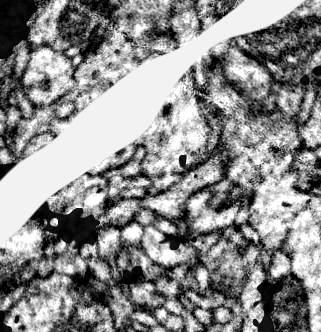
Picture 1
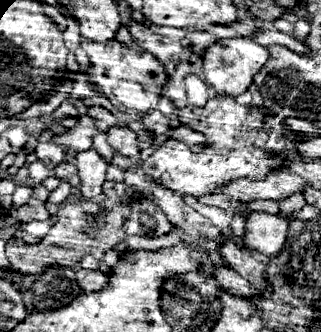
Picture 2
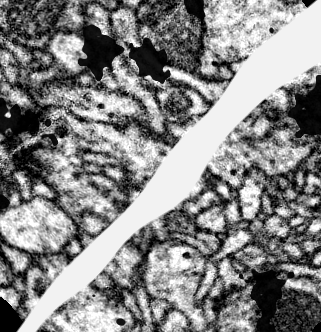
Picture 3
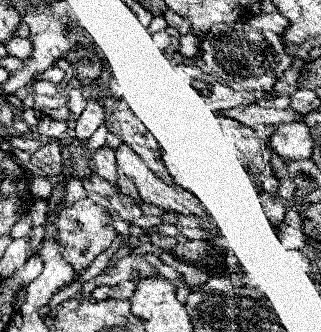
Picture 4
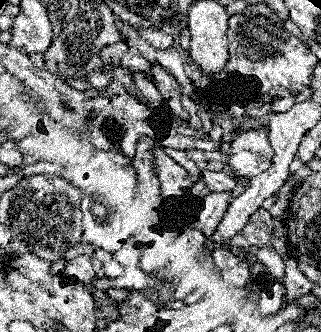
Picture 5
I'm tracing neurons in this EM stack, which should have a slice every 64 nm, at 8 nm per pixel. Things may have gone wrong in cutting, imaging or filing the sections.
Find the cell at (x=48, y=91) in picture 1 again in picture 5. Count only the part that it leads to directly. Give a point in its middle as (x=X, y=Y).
(x=209, y=22)

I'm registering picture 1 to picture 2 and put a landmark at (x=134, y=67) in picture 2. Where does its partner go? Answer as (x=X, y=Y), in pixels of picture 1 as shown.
(x=68, y=195)

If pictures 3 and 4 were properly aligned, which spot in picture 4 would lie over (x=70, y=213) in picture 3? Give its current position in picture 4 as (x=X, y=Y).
(x=149, y=275)

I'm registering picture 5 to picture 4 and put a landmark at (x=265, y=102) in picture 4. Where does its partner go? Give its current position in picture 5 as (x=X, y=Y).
(x=52, y=165)

